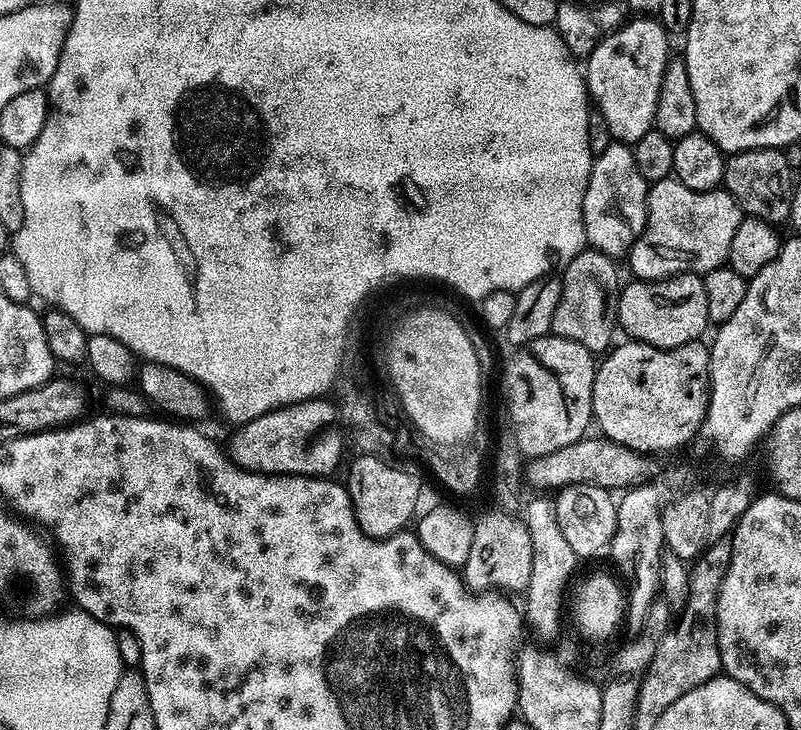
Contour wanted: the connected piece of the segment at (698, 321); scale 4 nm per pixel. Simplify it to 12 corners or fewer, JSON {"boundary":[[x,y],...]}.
{"boundary":[[703,275],[621,287],[619,331],[673,348],[710,328]]}

